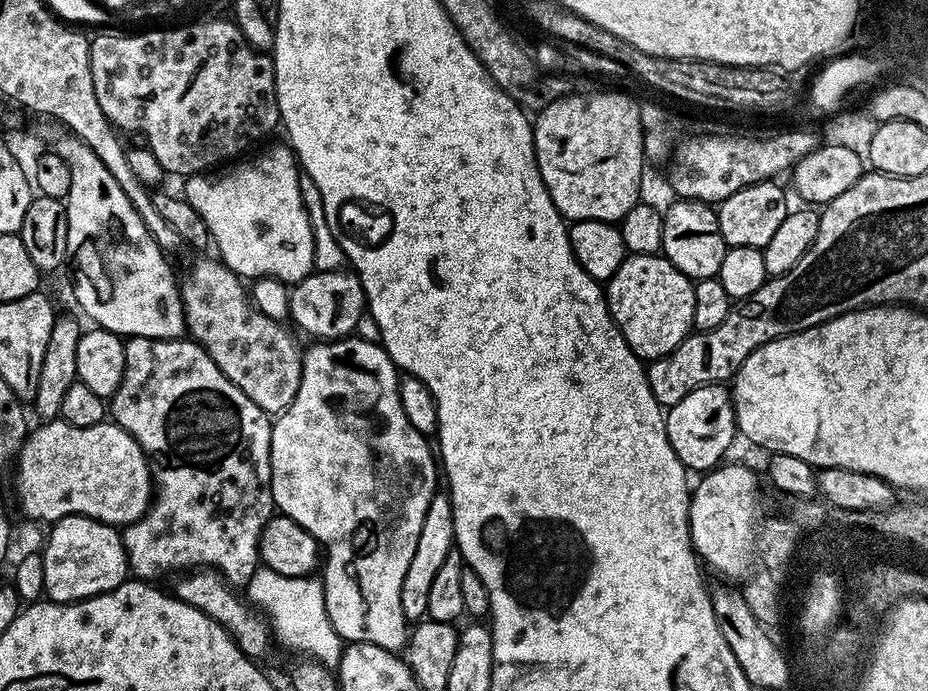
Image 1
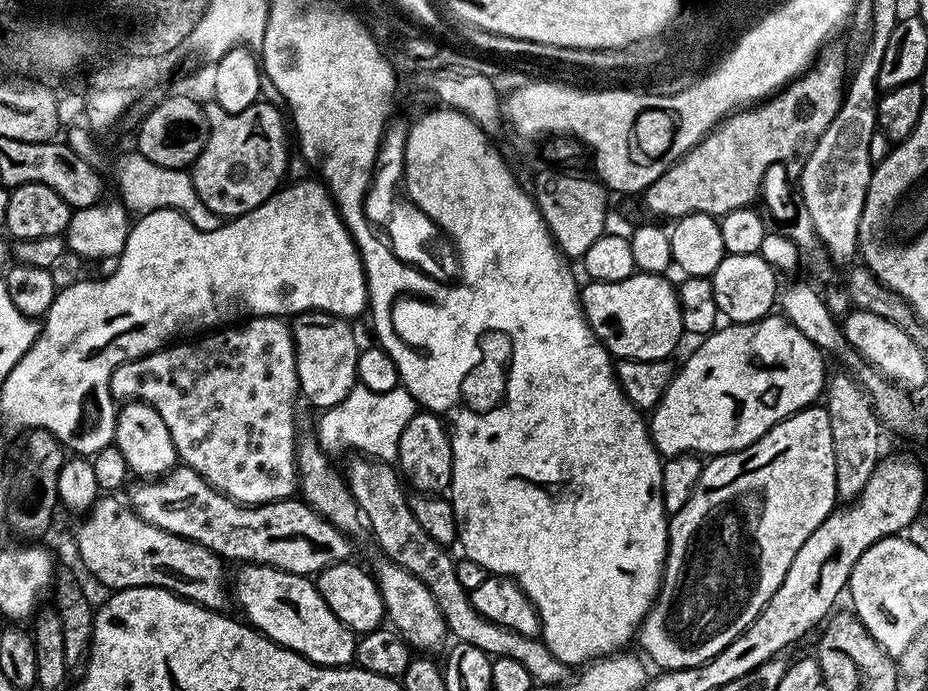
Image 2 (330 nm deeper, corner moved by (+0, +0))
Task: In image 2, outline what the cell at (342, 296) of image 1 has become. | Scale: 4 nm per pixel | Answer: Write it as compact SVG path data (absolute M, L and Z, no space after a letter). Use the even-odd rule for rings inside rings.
M302 312L291 321L292 337L296 343L296 369L298 370L298 382L300 383L300 396L308 399L316 407L316 410L333 408L350 394L352 388L357 387L356 336L347 319L342 316L331 316L328 312Z

